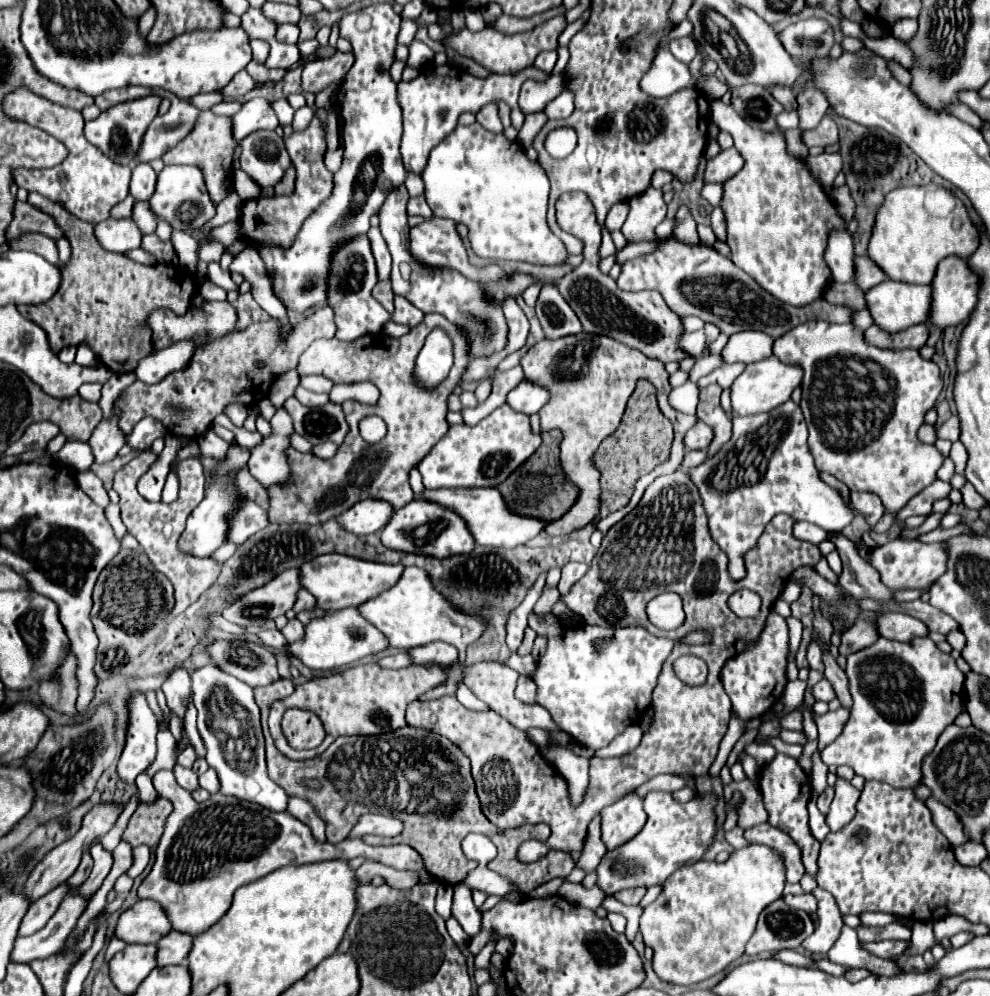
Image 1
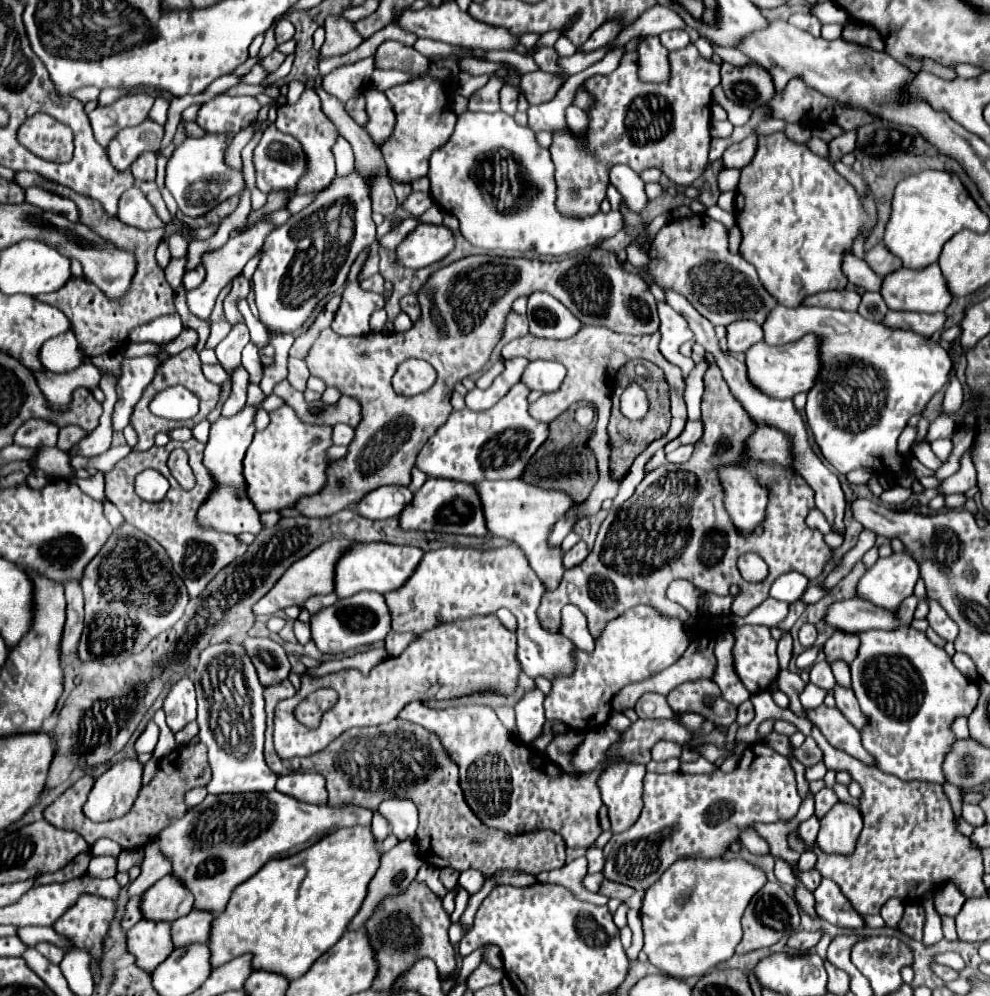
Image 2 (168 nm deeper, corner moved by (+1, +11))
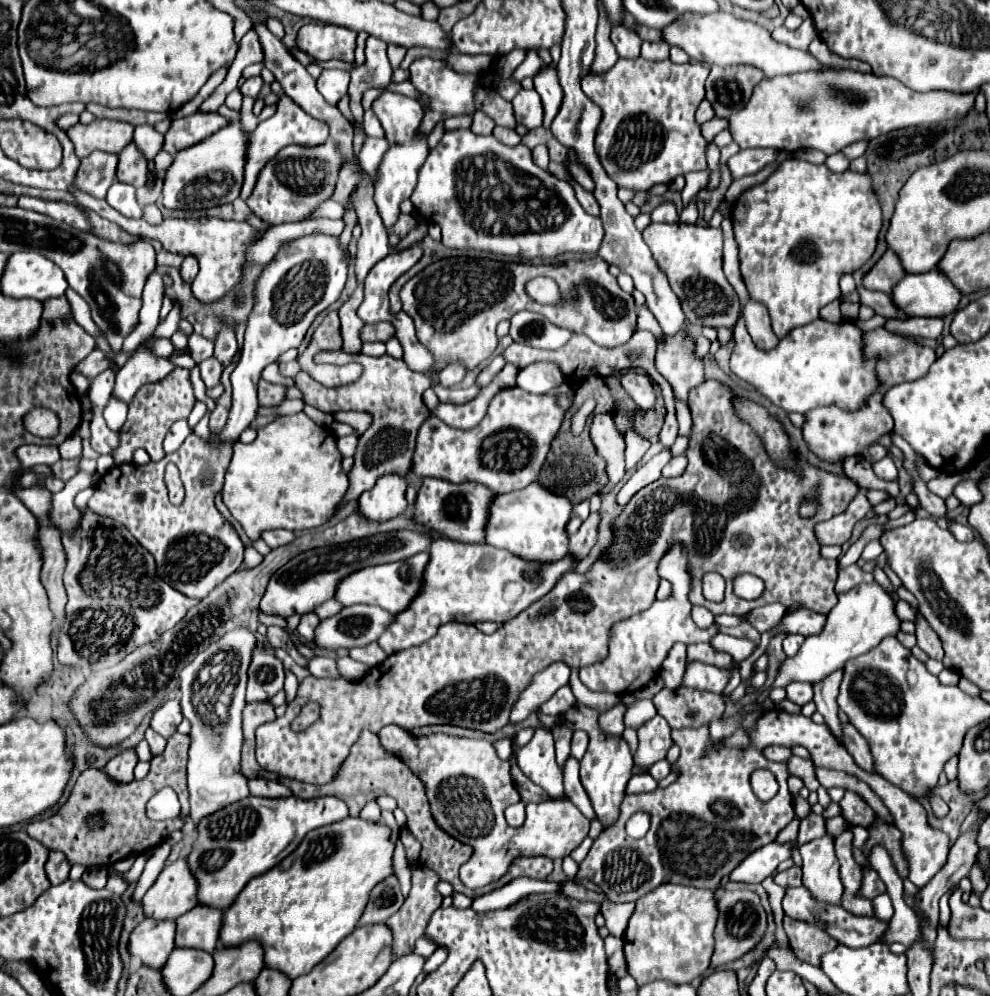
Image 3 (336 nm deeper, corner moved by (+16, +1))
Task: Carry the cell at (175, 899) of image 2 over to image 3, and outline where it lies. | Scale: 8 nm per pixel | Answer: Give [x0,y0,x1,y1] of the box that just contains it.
[144,859,198,919]

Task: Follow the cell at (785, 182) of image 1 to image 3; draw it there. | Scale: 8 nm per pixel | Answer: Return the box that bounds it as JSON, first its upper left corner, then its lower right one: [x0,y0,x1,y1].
[732,159,882,339]

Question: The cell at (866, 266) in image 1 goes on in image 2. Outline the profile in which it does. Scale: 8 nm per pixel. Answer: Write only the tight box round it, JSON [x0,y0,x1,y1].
[865,243,901,277]

